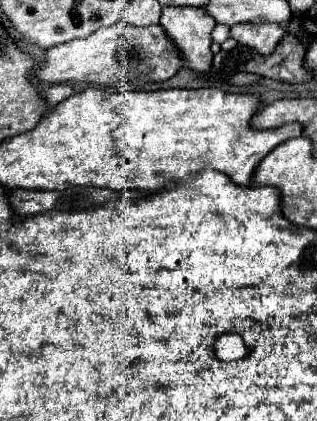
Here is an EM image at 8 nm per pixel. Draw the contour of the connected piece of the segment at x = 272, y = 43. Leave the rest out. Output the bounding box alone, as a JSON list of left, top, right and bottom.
[232,24,284,52]

